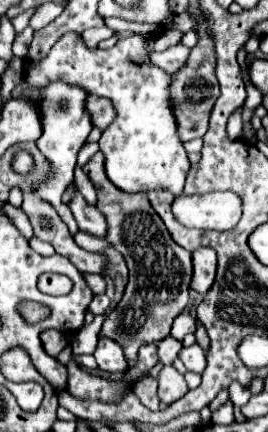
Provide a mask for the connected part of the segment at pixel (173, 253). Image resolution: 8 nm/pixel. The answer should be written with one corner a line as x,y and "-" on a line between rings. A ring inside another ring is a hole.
97,152
85,164
85,174
97,186
97,208
105,214
109,224
107,242
123,254
129,268
129,282
121,302
105,316
99,336
111,338
121,344
127,362
135,362
137,350
147,342
159,342
169,336
173,318
183,314
183,310
187,308
189,284
193,276
191,252
175,244
163,220
151,208
143,192
129,194
111,184
111,180
105,176
103,160
103,154

